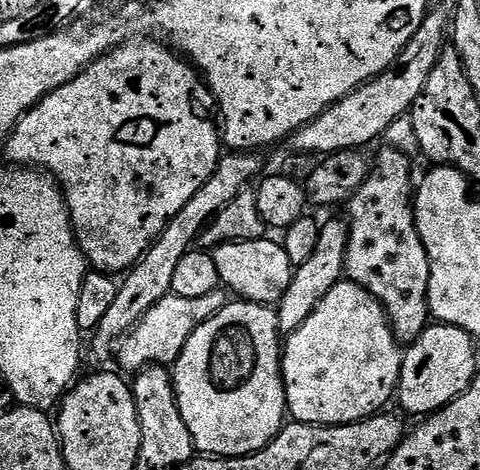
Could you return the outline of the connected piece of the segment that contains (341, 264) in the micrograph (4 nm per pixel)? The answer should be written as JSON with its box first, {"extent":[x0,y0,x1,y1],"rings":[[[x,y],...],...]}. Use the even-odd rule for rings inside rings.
{"extent":[276,220,349,333],"rings":[[[329,220],[320,225],[321,233],[315,242],[315,250],[307,262],[296,265],[291,286],[287,286],[287,294],[283,294],[280,304],[276,305],[277,321],[282,333],[294,332],[307,318],[311,318],[311,310],[323,302],[327,290],[340,284],[345,276],[345,255],[349,249],[349,221]]]}

